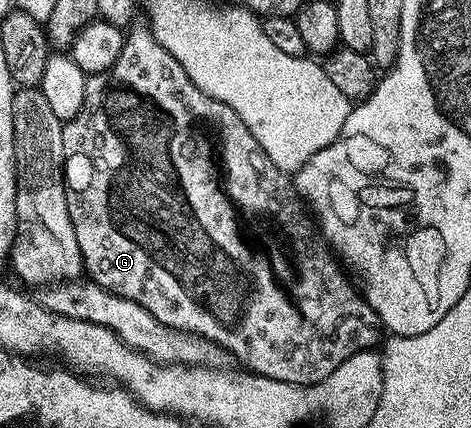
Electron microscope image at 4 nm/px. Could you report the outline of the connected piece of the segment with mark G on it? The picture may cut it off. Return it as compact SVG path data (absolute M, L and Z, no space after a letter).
M144 28L125 37L122 52L109 70L89 74L87 79L86 96L80 111L64 122L64 185L68 188L70 214L74 220L80 252L100 260L101 287L111 290L113 294L121 294L126 300L134 300L134 304L146 308L154 320L172 330L198 334L207 342L216 343L231 357L233 354L238 361L245 362L248 365L245 367L251 373L299 386L321 382L346 360L350 360L350 356L375 347L375 342L381 341L382 323L374 308L370 308L364 295L350 281L349 275L324 241L313 215L297 194L293 179L289 175L287 178L272 163L273 155L260 149L258 140L254 140L250 128L246 128L244 121L237 116L235 107L222 104L199 90L190 76L186 76L182 64L178 64L178 60L174 60L174 56L170 56L170 52L166 52L166 48L162 48L162 44L158 44L158 40Z

